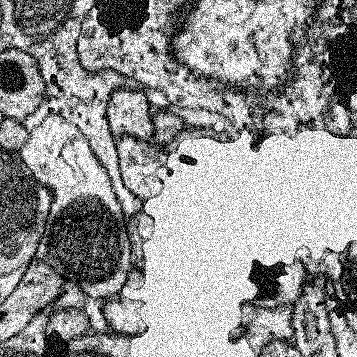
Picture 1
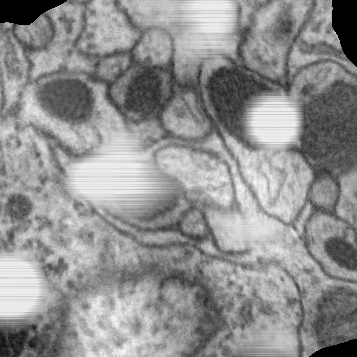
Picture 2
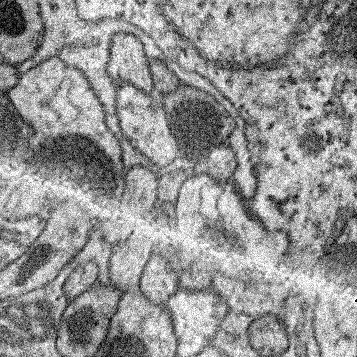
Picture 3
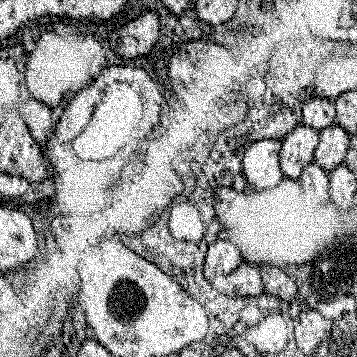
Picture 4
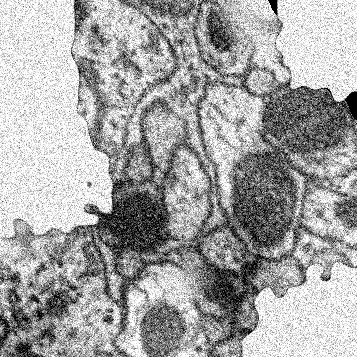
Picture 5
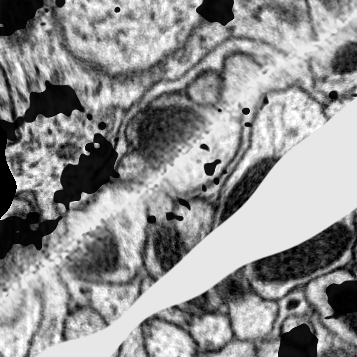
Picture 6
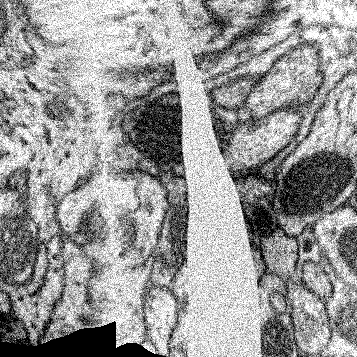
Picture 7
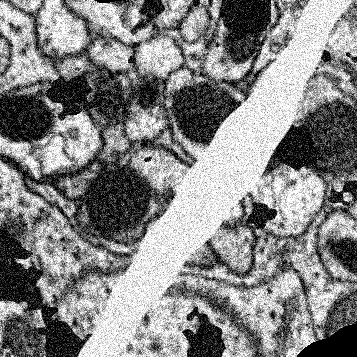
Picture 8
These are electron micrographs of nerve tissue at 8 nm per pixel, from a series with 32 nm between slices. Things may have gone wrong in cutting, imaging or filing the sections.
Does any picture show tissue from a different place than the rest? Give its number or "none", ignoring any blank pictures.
4

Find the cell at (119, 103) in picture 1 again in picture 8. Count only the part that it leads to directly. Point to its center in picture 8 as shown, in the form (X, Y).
(234, 244)

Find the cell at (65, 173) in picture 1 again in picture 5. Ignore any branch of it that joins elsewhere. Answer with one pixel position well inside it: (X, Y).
(262, 193)

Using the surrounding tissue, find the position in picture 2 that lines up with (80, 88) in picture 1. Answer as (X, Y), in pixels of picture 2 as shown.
(277, 251)

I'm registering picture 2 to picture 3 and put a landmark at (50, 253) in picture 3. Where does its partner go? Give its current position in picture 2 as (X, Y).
(269, 37)

